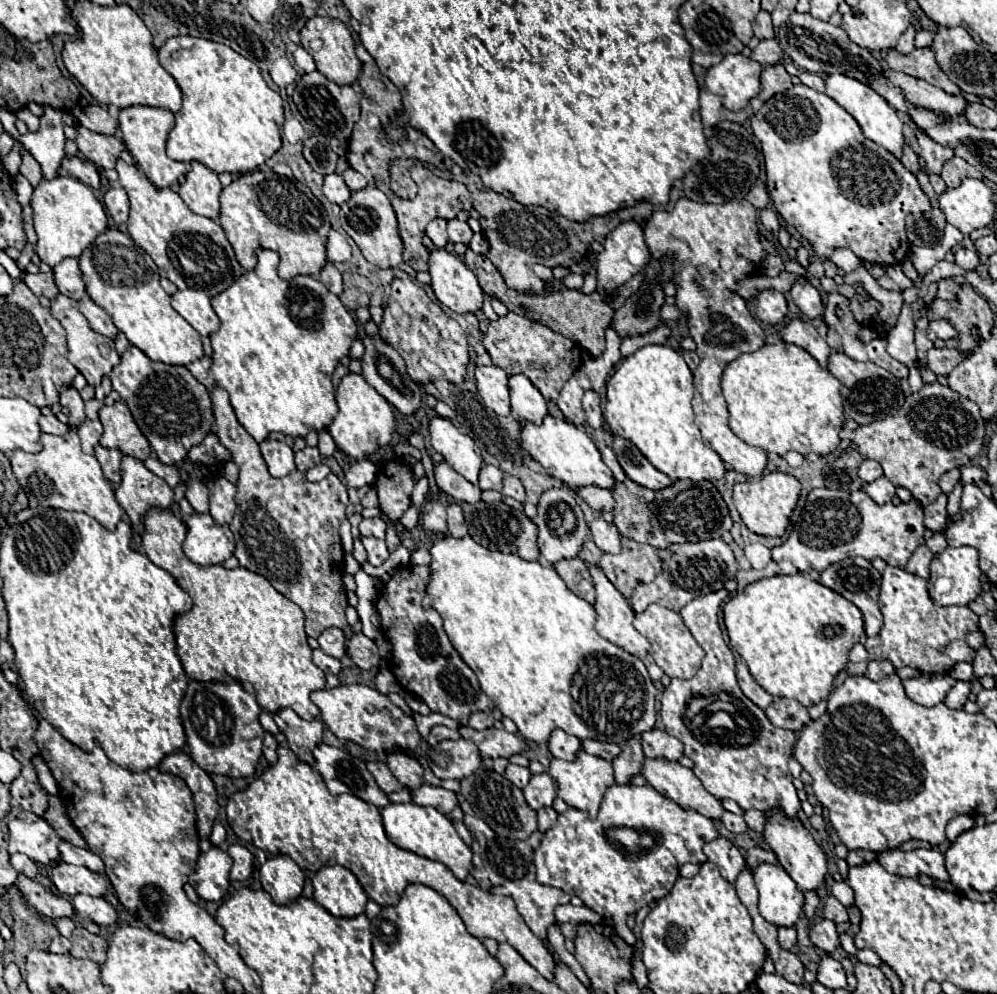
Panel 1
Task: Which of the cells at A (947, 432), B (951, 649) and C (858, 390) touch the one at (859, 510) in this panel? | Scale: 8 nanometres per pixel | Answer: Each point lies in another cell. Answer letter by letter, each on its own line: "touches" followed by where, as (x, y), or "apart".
A: touches (918, 501)
B: touches (895, 565)
C: apart

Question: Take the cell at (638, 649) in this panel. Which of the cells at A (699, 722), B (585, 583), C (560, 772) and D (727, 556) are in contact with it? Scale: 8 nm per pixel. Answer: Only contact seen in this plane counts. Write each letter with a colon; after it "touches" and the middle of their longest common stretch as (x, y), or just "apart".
A: apart
B: touches (592, 583)
C: apart
D: touches (630, 606)

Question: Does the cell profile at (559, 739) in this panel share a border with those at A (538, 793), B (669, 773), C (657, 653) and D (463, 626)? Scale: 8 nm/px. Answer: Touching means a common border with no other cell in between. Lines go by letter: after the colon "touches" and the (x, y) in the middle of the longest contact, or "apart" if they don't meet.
A: apart
B: apart
C: apart
D: touches (565, 732)

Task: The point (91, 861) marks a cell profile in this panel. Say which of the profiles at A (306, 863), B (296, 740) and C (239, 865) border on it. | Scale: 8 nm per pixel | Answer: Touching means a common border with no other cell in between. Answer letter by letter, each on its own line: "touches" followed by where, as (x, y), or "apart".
A: apart
B: apart
C: apart

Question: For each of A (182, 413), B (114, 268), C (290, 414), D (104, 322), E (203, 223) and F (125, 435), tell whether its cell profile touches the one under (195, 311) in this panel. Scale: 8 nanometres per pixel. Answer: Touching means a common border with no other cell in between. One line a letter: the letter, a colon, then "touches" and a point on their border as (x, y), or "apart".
A: apart
B: touches (184, 318)
C: touches (216, 315)
D: apart
E: touches (196, 289)
F: apart

